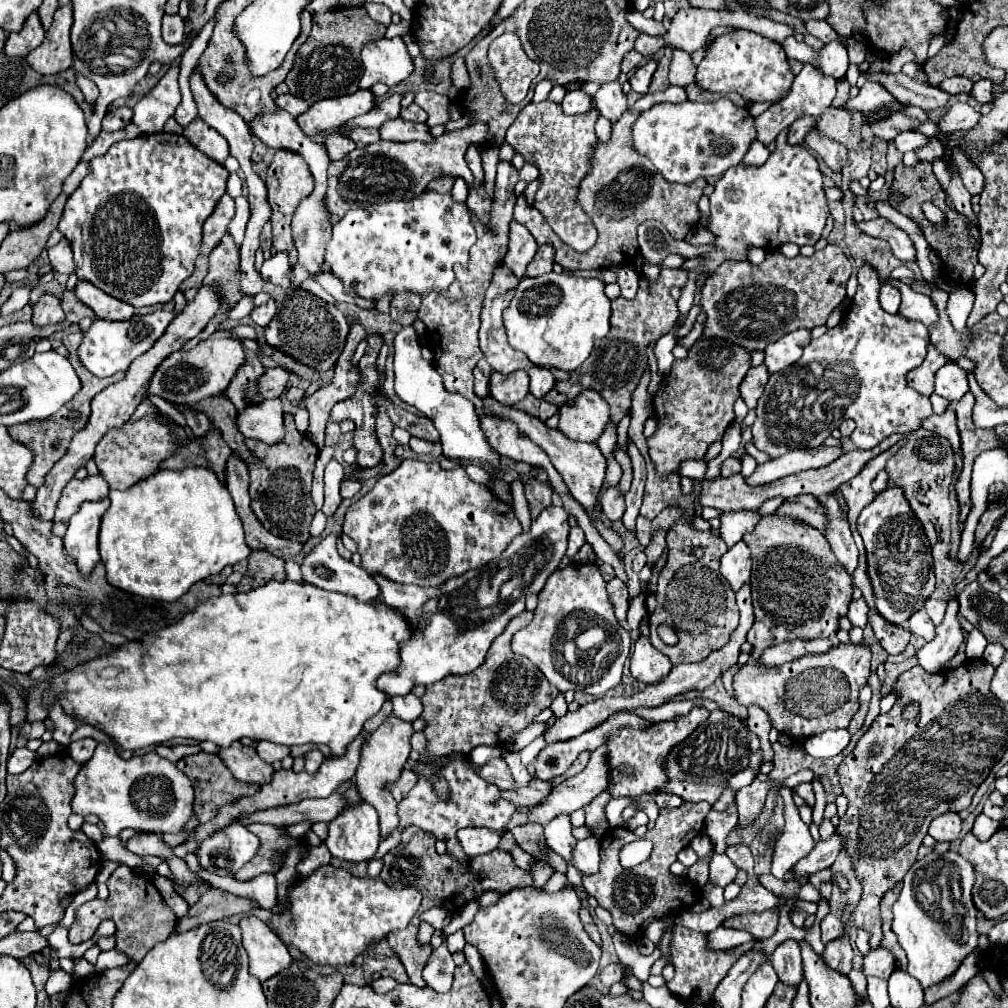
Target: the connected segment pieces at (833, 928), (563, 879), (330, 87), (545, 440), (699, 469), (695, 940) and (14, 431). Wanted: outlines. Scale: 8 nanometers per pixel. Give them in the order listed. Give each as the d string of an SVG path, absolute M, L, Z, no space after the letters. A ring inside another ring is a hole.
M829 912L829 914L823 918L823 922L821 922L821 932L823 932L821 940L823 940L825 944L827 944L829 940L835 940L837 936L843 934L843 930L841 930L841 920L839 920L833 912Z
M555 872L551 878L543 886L543 890L547 892L556 892L562 889L567 884L567 877L561 872Z
M339 6L335 10L315 14L313 30L311 30L309 38L297 50L295 64L285 78L289 92L297 98L305 98L309 104L313 104L321 98L353 94L359 88L359 78L363 72L361 62L359 62L361 46L365 44L365 40L383 38L385 32L387 32L387 28L381 26L379 22L373 22L373 18L369 18L369 14L363 6L359 6L359 8Z
M487 396L487 398L481 398L483 402L483 410L485 414L489 416L499 416L499 418L509 418L511 422L517 422L519 430L523 434L527 434L539 448L543 448L553 466L557 468L557 472L563 476L571 496L587 510L591 512L595 502L597 502L597 494L599 494L599 488L601 488L601 482L605 478L605 470L607 470L607 460L603 456L603 452L599 450L597 444L587 444L587 442L577 442L577 440L571 440L567 438L559 428L549 428L541 418L529 414L529 412L523 412L523 410L517 410L513 406L501 406L501 402L497 402L495 398Z
M684 460L679 467L681 477L702 480L707 469L707 462L702 460Z
M675 926L673 942L671 942L671 958L673 958L673 964L677 966L677 970L675 970L675 978L667 986L669 992L679 996L687 1004L709 1004L713 990L727 976L733 962L737 962L737 958L741 954L745 954L747 950L751 950L755 944L757 944L757 940L751 940L751 942L745 942L745 944L729 948L729 950L711 950L709 934L695 932L685 926Z
M73 332L73 334L67 334L67 336L63 338L63 344L65 344L67 350L71 352L71 358L69 358L69 360L71 360L71 364L73 364L73 368L75 368L75 372L79 374L81 384L83 384L81 390L75 394L75 398L73 398L71 402L67 402L55 416L51 416L51 418L47 418L47 420L33 420L33 422L27 422L27 424L9 426L9 434L11 434L13 438L17 438L19 442L27 444L27 446L35 452L35 464L31 466L31 470L29 470L29 474L27 474L27 480L29 480L29 484L33 484L33 486L41 486L41 484L43 484L43 480L45 480L47 472L51 470L51 466L65 454L65 450L67 450L69 440L73 438L73 434L85 426L85 422L87 422L87 418L89 418L89 414L91 414L91 408L89 408L91 398L93 398L97 392L105 390L109 384L113 384L113 382L117 382L117 380L121 380L121 378L125 376L125 374L115 374L115 376L111 376L111 378L97 378L97 376L89 374L89 370L85 370L85 366L83 366L81 360L79 360L79 354L77 354L77 348L79 348L79 344L81 344L81 338L83 338L83 332Z

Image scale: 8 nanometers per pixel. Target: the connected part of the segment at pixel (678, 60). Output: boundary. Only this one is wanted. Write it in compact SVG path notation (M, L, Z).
M673 48L673 58L671 58L671 70L669 70L669 82L675 86L677 82L689 82L693 84L695 80L695 66L691 62L691 56L679 48Z

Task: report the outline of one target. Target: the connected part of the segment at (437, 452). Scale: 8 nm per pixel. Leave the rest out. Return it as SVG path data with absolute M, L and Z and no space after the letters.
M411 438L409 442L411 450L415 454L423 454L423 456L429 456L431 460L437 460L441 456L441 444L433 444L433 442L425 442L425 440L419 440L419 438Z

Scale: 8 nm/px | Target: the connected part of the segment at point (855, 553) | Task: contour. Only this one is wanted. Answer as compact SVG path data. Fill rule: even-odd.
M833 494L823 498L823 506L827 508L827 532L825 532L825 538L829 540L831 550L837 556L837 560L853 576L855 570L857 570L857 564L859 564L859 550L857 550L857 544L855 544L853 534L849 530L849 522L841 514L839 504L837 504Z

